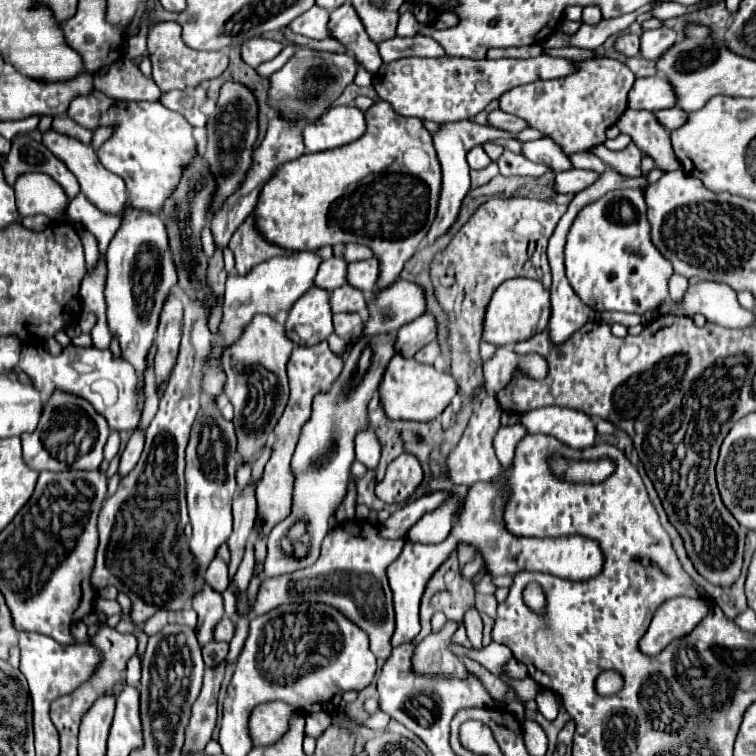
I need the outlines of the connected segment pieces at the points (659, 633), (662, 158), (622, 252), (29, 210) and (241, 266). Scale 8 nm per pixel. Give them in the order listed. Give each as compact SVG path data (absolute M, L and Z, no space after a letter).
M678 596L664 602L652 618L652 624L640 640L640 650L648 656L660 654L672 640L678 640L694 630L702 618L712 610L712 604L704 598Z
M628 108L616 122L616 126L620 128L620 132L628 134L632 142L656 162L656 168L664 172L682 168L670 146L670 130L666 130L658 122L654 112Z
M614 190L610 194L604 194L602 198L594 200L592 206L584 206L576 220L572 222L570 230L568 230L568 238L566 238L566 248L564 248L564 264L566 264L566 276L570 280L570 286L574 288L574 292L580 296L580 300L590 306L596 312L604 312L604 310L618 310L618 312L634 312L634 314L644 314L648 310L658 308L664 300L668 300L668 280L674 274L674 268L670 266L670 262L656 250L656 246L650 242L650 224L646 220L646 202L644 202L644 192L642 190Z
M26 174L24 178L18 178L14 188L18 212L22 218L32 214L46 214L48 218L56 220L66 212L68 196L62 186L58 186L58 182L48 174Z
M250 214L238 226L236 234L228 242L228 248L234 252L238 274L248 274L258 262L266 262L272 256L290 254L290 250L282 250L280 246L274 246L266 242L266 238L262 238L262 234L256 228L254 214Z

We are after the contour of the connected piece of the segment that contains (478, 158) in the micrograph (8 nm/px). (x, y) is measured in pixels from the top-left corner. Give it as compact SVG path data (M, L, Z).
M474 146L474 148L468 152L468 164L470 164L470 168L474 168L474 170L482 170L482 168L486 168L490 162L492 162L492 160L488 158L488 154L484 152L482 146Z

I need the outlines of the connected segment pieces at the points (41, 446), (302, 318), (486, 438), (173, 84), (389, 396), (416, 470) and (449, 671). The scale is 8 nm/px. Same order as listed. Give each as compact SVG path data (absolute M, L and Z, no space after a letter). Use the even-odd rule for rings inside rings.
M56 390L54 396L50 396L44 402L42 418L38 420L38 426L30 434L22 434L22 448L24 448L24 460L30 468L42 472L62 472L62 470L96 470L104 460L104 444L108 440L110 428L106 418L94 410L94 406L78 398L74 394L62 394Z
M314 286L292 306L286 320L286 334L298 346L314 346L332 332L330 292Z
M484 396L480 406L474 410L462 440L458 442L458 446L452 450L450 458L448 458L448 478L454 484L466 484L472 486L480 480L494 480L498 474L502 474L502 466L498 464L496 456L494 456L493 438L499 427L502 409L498 404L498 400L494 396Z
M162 22L152 26L148 34L148 52L152 60L152 80L162 92L168 90L184 90L188 86L200 86L216 76L220 76L228 66L226 52L204 52L204 50L190 50L182 42L182 28L178 22Z
M396 354L386 366L378 392L380 404L390 420L428 422L442 414L442 410L450 404L452 396L458 392L458 386L448 372L438 372L434 366L418 364L412 358L402 358L402 354Z
M400 454L388 464L384 480L376 486L376 496L386 504L404 504L416 486L422 482L424 472L414 454Z
M448 620L438 632L432 632L416 646L414 654L414 670L420 674L442 674L442 676L460 676L464 678L468 672L460 658L448 650L450 636L458 630L460 622Z

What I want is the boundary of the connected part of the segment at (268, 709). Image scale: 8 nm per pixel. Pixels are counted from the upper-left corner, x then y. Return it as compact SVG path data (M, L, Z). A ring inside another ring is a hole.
M268 702L256 706L250 718L250 736L254 746L270 746L286 734L290 726L290 718L298 714L294 706L286 706L286 702Z

